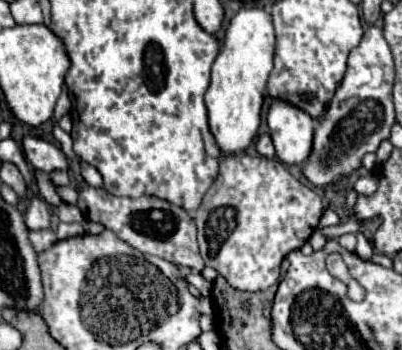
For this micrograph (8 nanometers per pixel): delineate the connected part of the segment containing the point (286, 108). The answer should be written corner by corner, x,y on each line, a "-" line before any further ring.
277,98
269,108
267,124
281,162
301,164
309,156
315,120
305,110

